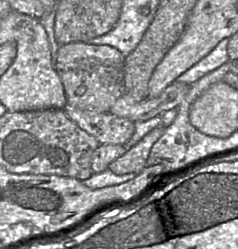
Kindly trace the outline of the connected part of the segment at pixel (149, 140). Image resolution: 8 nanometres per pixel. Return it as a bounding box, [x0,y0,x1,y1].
[108,125,166,175]

